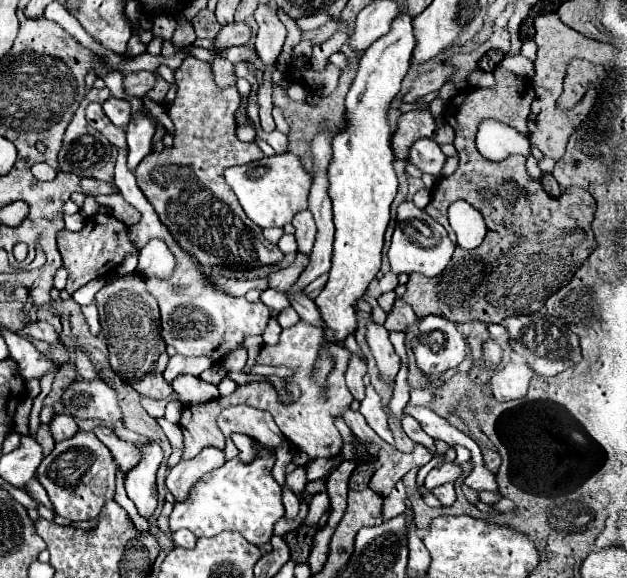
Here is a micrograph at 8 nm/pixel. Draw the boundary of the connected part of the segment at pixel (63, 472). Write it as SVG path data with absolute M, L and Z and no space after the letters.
M77 431L71 439L59 441L39 465L39 483L49 493L55 513L71 521L97 519L103 505L115 495L117 463L111 451L91 431Z

